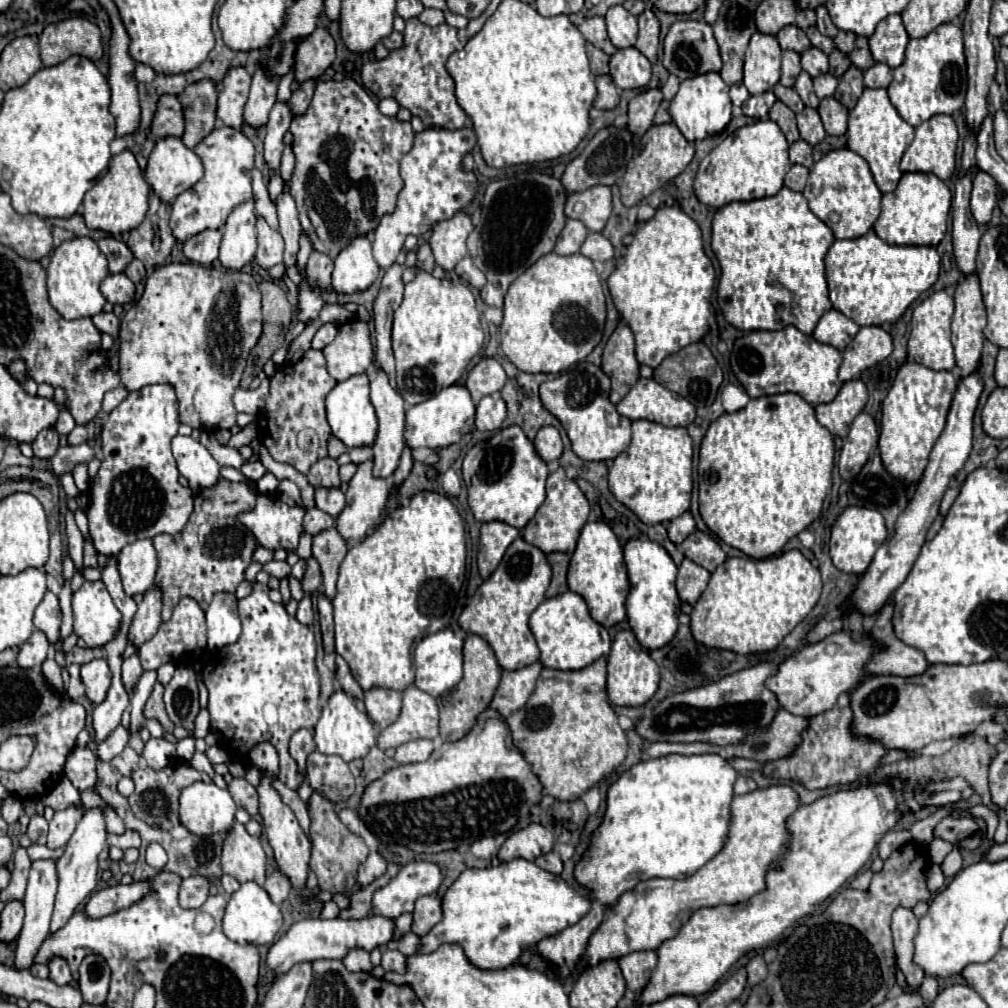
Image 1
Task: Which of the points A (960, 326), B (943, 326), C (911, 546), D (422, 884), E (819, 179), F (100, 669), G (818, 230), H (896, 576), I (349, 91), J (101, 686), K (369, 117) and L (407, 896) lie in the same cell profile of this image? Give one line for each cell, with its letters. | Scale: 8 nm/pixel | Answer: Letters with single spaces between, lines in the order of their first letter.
A
B
C H
D L
E
F J
G
I K

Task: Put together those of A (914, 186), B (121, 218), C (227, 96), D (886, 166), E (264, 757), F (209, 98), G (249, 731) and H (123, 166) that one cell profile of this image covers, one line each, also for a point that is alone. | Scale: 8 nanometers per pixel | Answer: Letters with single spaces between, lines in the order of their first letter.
A
B H
C
D
E
F
G

